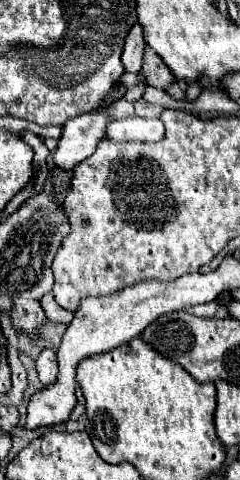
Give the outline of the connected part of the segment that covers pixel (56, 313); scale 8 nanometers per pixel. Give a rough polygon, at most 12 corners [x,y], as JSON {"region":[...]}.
{"region":[[52,292],[42,298],[50,322],[70,324],[74,314],[56,304]]}

